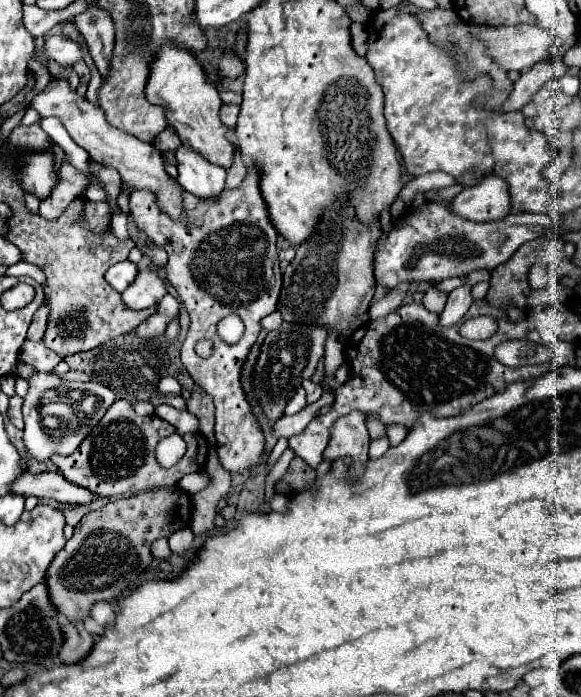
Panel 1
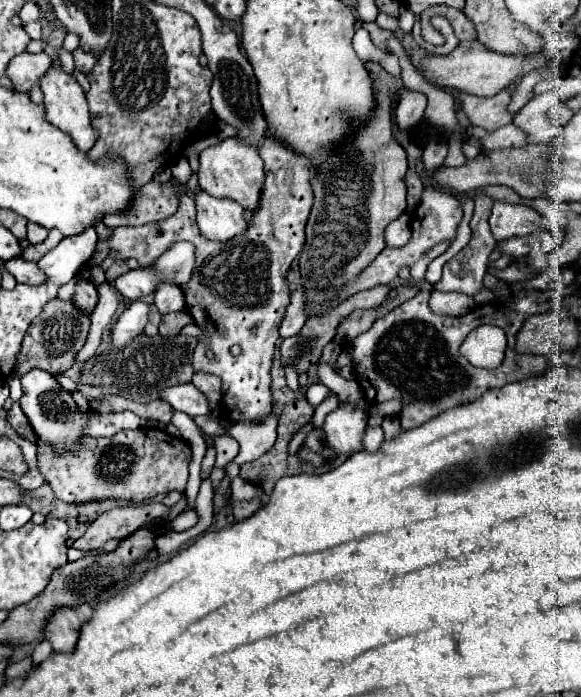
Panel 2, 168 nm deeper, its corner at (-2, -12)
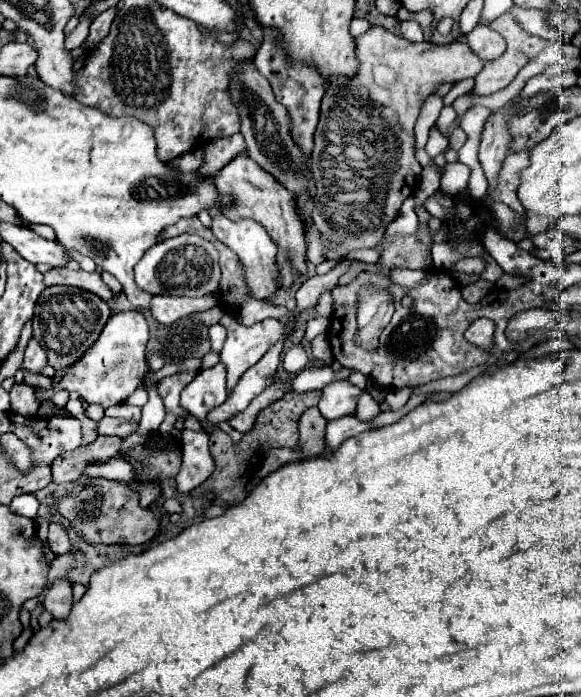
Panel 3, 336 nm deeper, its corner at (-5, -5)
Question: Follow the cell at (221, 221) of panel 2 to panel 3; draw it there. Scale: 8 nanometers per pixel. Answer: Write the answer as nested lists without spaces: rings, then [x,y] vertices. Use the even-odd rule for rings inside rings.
[[[225,215],[213,217],[211,231],[221,243],[225,243],[231,251],[237,253],[245,271],[245,283],[251,297],[261,301],[271,301],[275,293],[281,289],[281,281],[279,281],[281,273],[279,273],[279,261],[277,261],[279,249],[271,241],[269,233],[261,225],[255,225],[255,221],[229,221]]]

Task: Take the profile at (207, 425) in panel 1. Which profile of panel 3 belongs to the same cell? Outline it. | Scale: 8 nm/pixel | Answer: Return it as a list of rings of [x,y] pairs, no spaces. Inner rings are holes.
[[[59,523],[49,525],[49,545],[51,545],[51,551],[55,555],[63,555],[63,553],[67,553],[71,549],[69,537],[67,537],[65,529]]]

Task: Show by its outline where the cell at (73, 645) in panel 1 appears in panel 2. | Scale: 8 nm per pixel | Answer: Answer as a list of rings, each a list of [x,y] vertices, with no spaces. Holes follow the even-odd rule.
[[[62,608],[48,620],[46,640],[52,644],[54,652],[72,654],[80,638],[80,628],[82,628],[82,622],[76,610]]]

